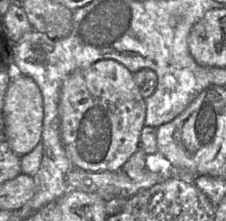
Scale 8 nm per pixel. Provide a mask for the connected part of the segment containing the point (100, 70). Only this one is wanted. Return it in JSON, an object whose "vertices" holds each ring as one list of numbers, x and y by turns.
{"vertices":[[103,59,76,69,65,79,59,114,61,141,73,166,94,172,115,171,139,148,146,104,134,73,115,60]]}

